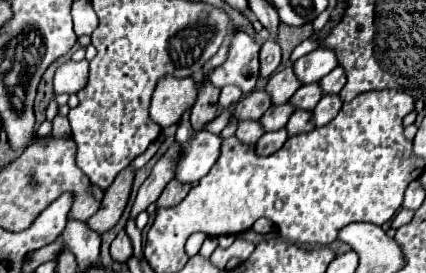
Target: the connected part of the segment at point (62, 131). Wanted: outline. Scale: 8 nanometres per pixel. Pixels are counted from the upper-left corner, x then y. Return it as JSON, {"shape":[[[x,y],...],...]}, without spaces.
{"shape":[[[56,116],[54,122],[52,122],[52,134],[50,134],[50,136],[52,136],[52,138],[62,138],[62,140],[70,138],[72,132],[70,132],[70,124],[68,124],[68,120],[62,118],[62,116]]]}

